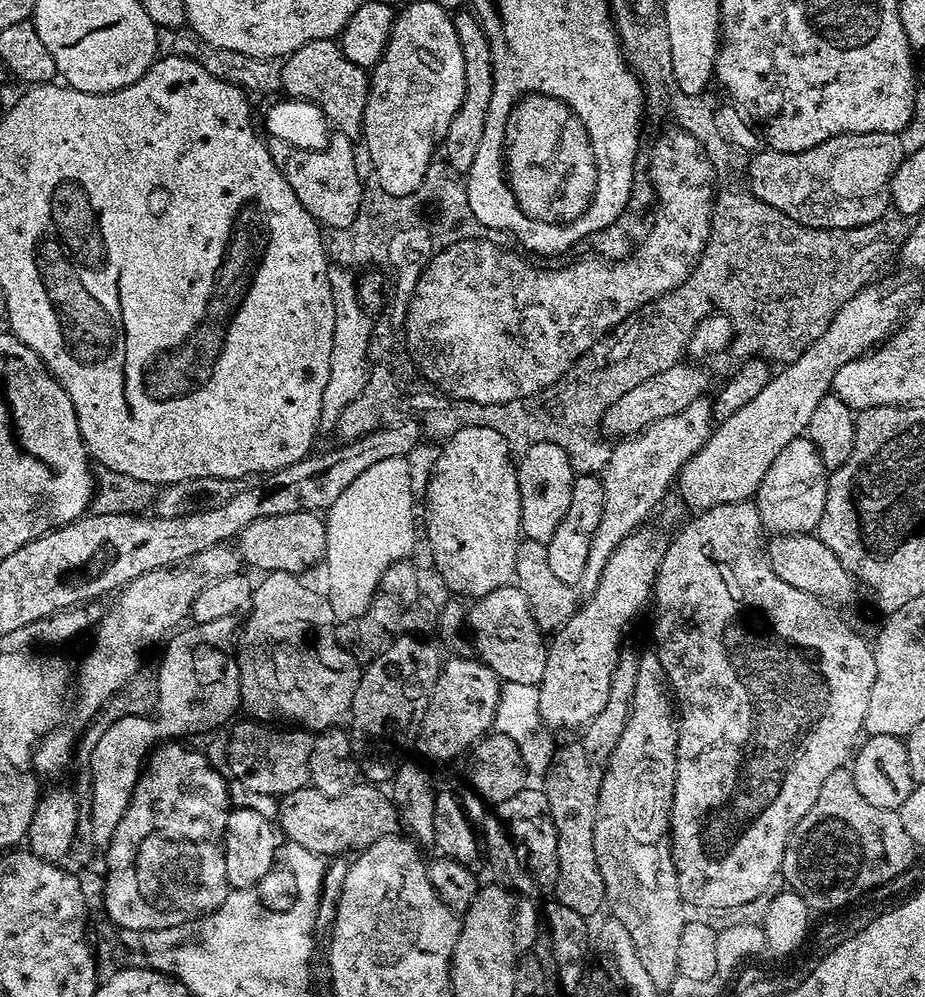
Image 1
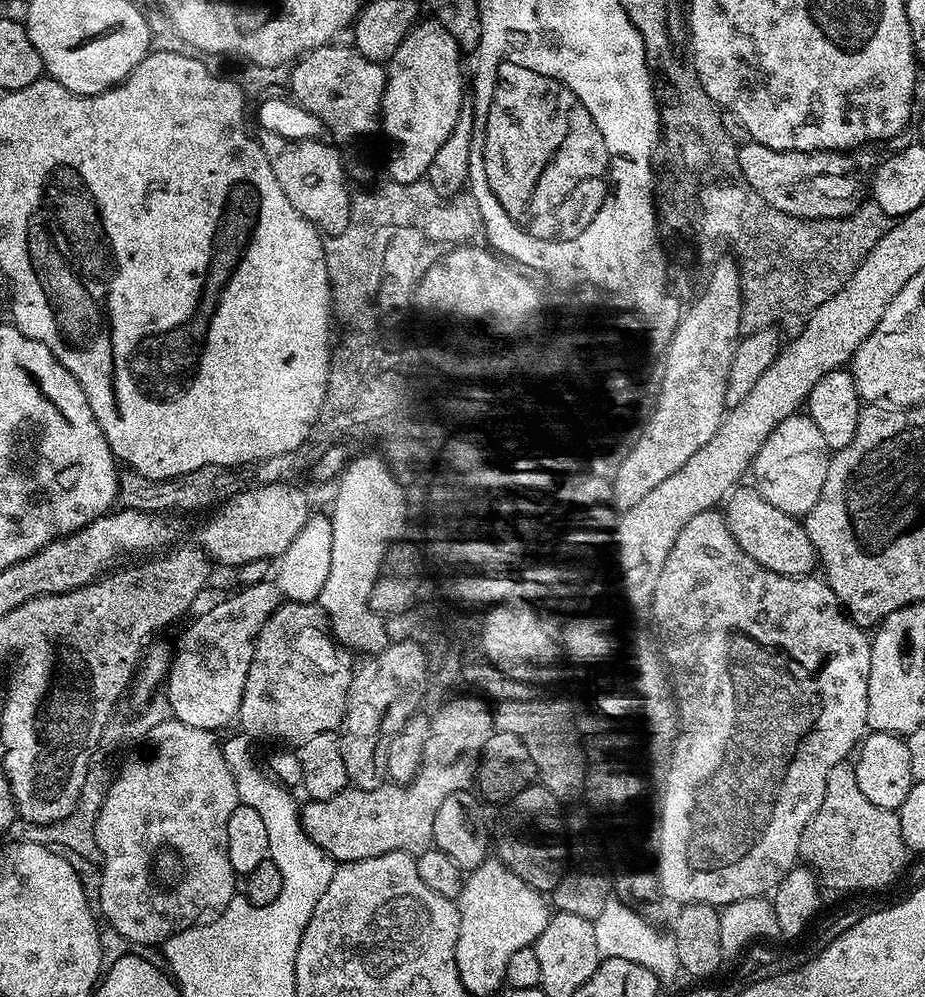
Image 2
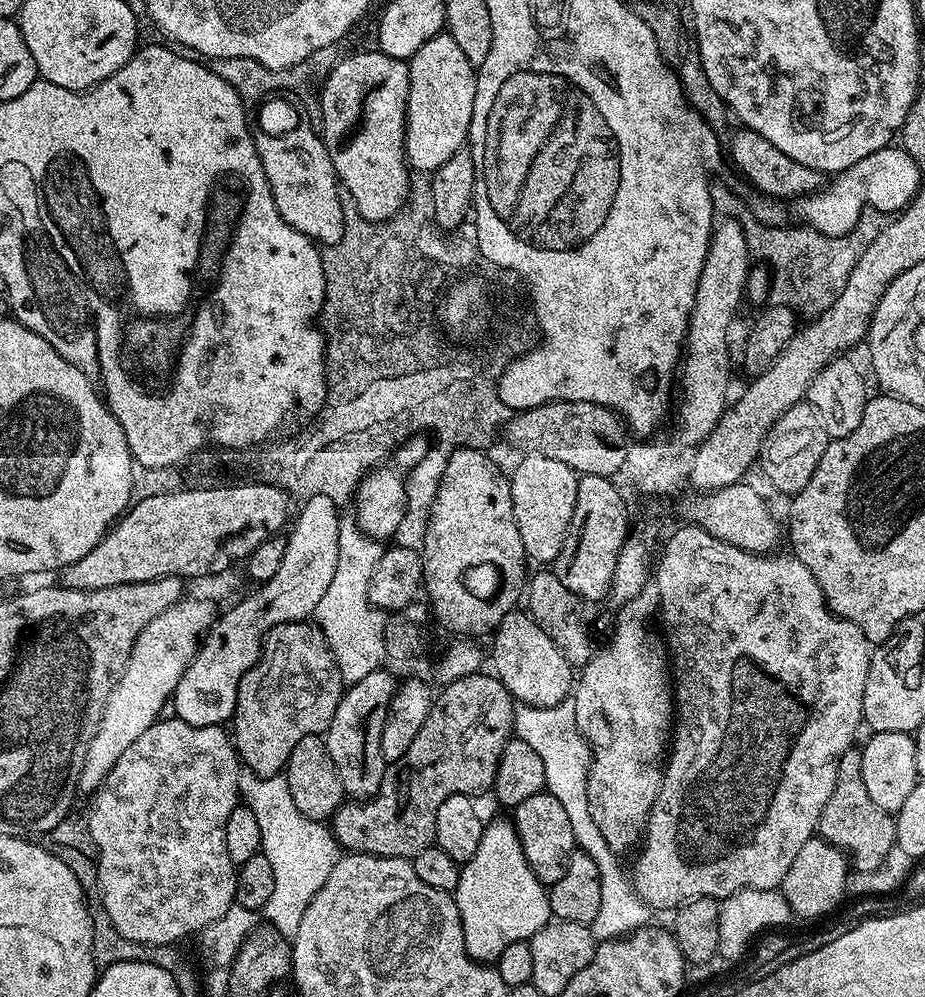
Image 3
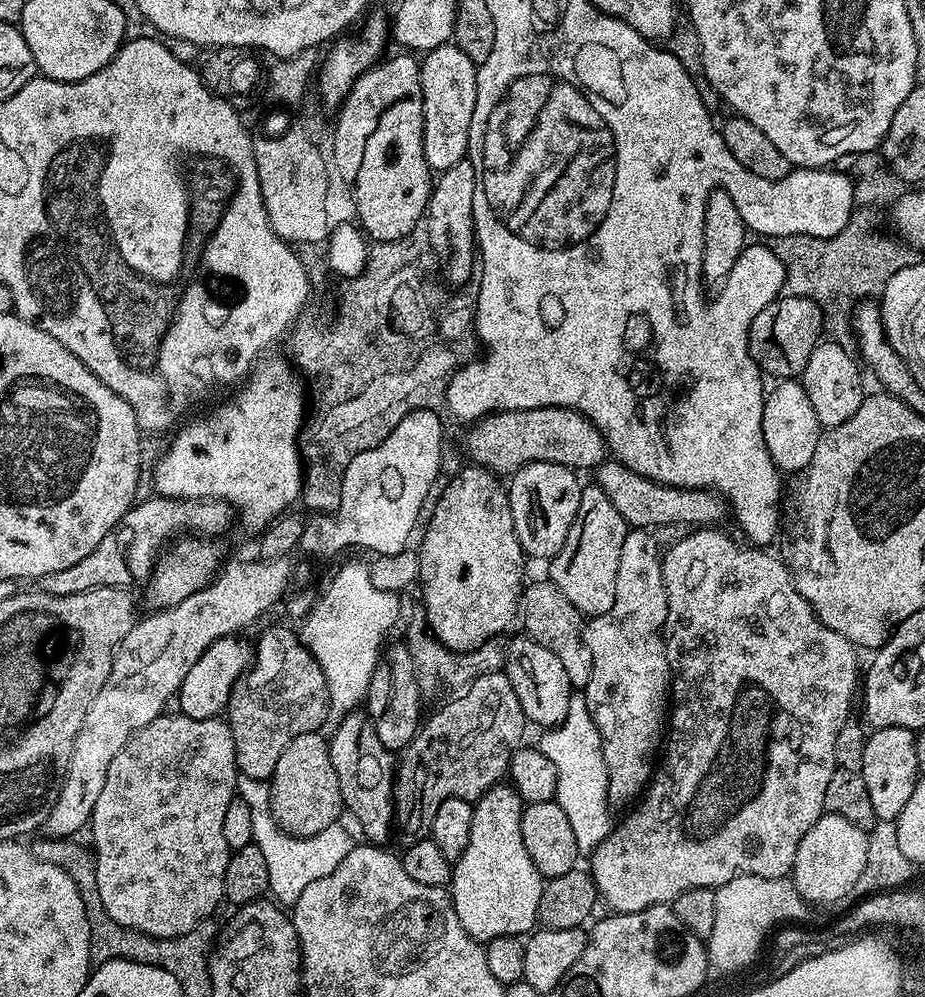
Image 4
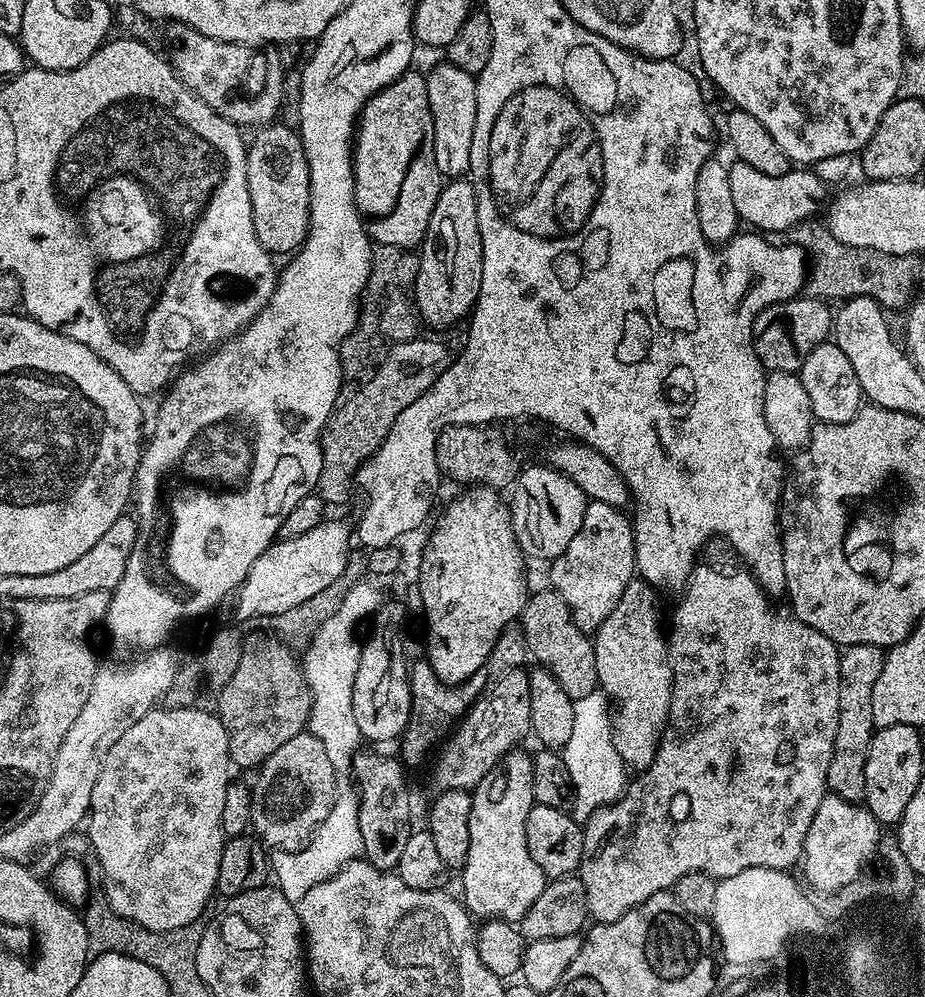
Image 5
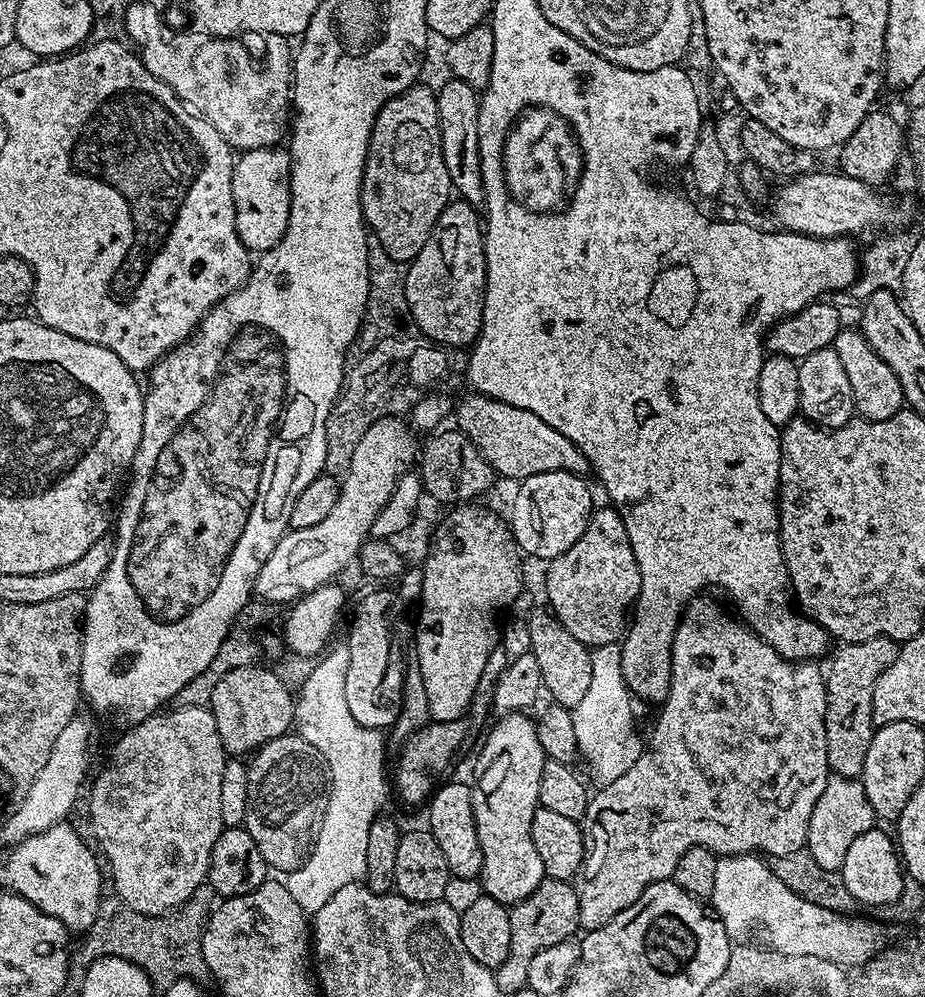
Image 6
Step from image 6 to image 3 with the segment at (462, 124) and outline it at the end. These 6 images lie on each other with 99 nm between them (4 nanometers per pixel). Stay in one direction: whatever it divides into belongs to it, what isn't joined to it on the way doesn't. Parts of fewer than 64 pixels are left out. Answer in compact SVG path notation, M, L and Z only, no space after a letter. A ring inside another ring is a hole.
M447 34L430 38L426 46L422 46L412 55L407 65L408 109L404 131L404 154L415 171L417 168L420 172L431 174L439 170L442 162L450 162L450 158L454 158L454 154L465 147L474 114L477 69L466 58L466 54L462 54L458 42L454 42L454 38Z

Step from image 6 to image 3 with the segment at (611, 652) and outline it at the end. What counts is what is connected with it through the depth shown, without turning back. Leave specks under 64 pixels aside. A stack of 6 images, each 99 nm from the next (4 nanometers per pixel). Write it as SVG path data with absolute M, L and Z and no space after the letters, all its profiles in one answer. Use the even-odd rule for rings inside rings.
M572 698L563 700L553 708L532 708L529 704L520 704L514 712L514 736L522 742L530 742L530 747L542 758L546 769L546 791L566 809L570 821L570 830L574 830L577 849L585 852L598 868L601 878L602 899L598 906L598 918L590 925L597 942L619 940L645 927L649 923L650 909L637 896L632 887L629 873L619 864L616 853L606 844L598 830L597 823L590 816L590 804L587 801L587 778L591 769L592 752L575 722L575 702Z

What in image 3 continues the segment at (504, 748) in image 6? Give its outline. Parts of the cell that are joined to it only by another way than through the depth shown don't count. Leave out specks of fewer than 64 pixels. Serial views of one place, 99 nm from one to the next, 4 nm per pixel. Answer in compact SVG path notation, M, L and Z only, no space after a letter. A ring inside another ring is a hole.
M489 819L485 823L482 842L478 842L478 851L475 852L474 858L470 858L470 862L466 862L461 867L454 899L464 931L464 949L468 951L472 960L481 962L495 962L502 954L502 950L510 946L510 942L531 940L532 935L542 930L542 926L546 926L552 916L548 905L548 888L534 874L530 862L526 862L522 842L511 819Z

